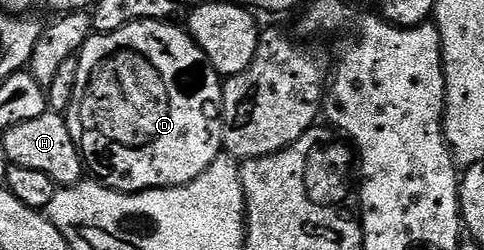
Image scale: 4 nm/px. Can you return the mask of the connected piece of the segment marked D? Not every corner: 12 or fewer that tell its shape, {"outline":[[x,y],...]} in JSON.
{"outline":[[183,27],[78,53],[66,113],[105,188],[181,188],[224,147],[224,86]]}

